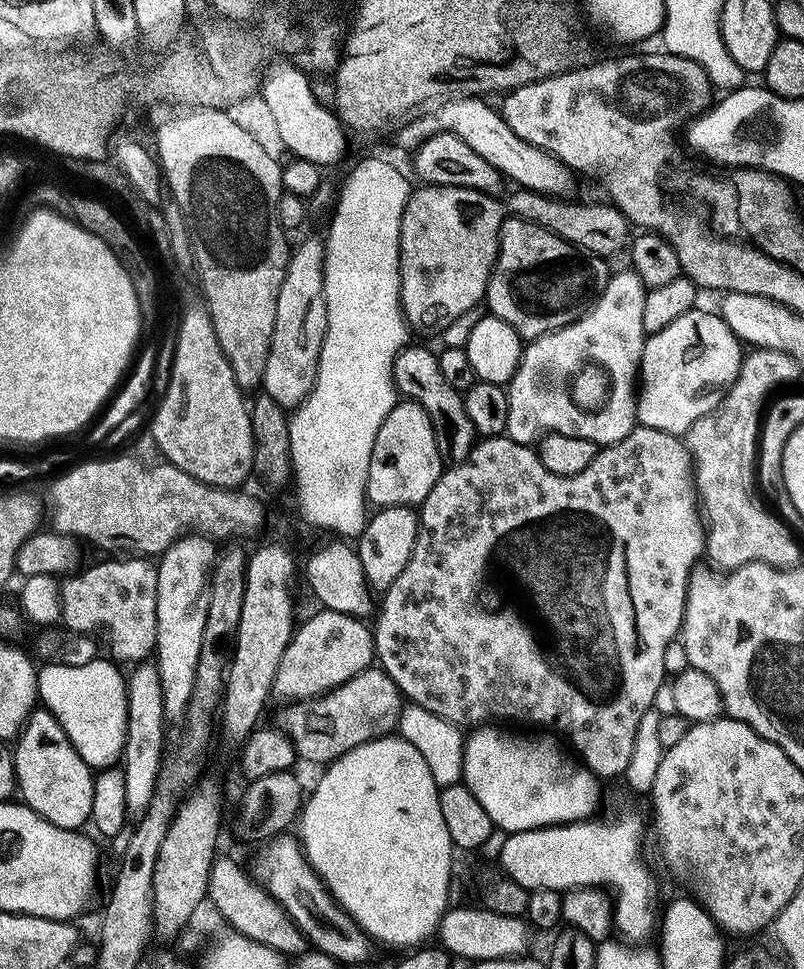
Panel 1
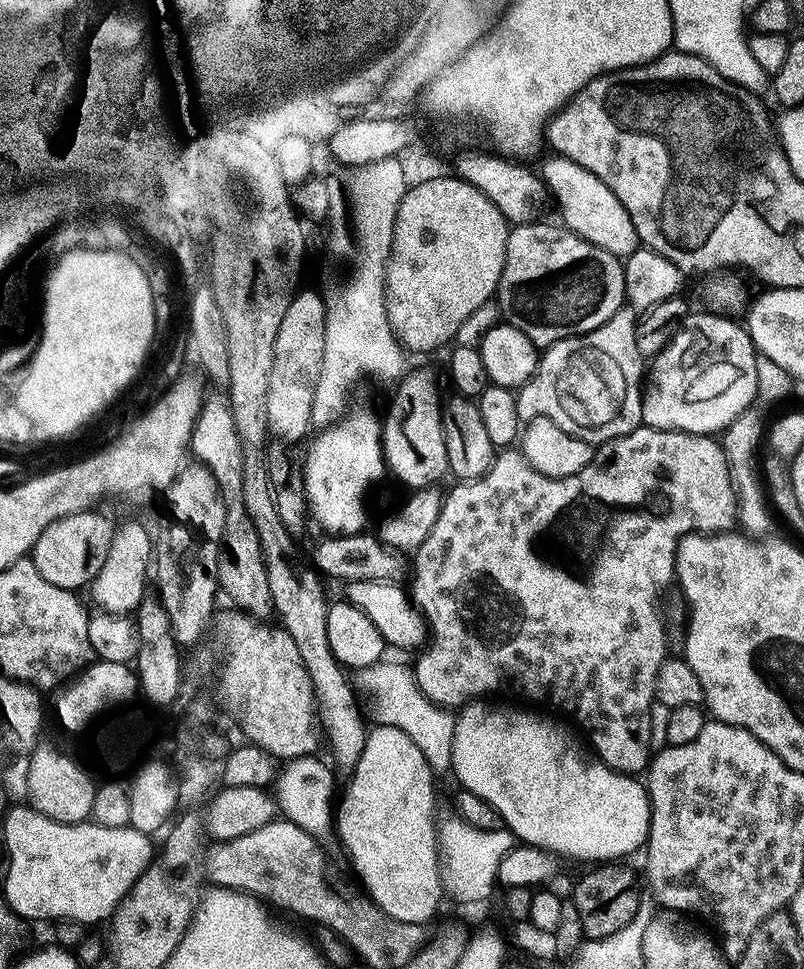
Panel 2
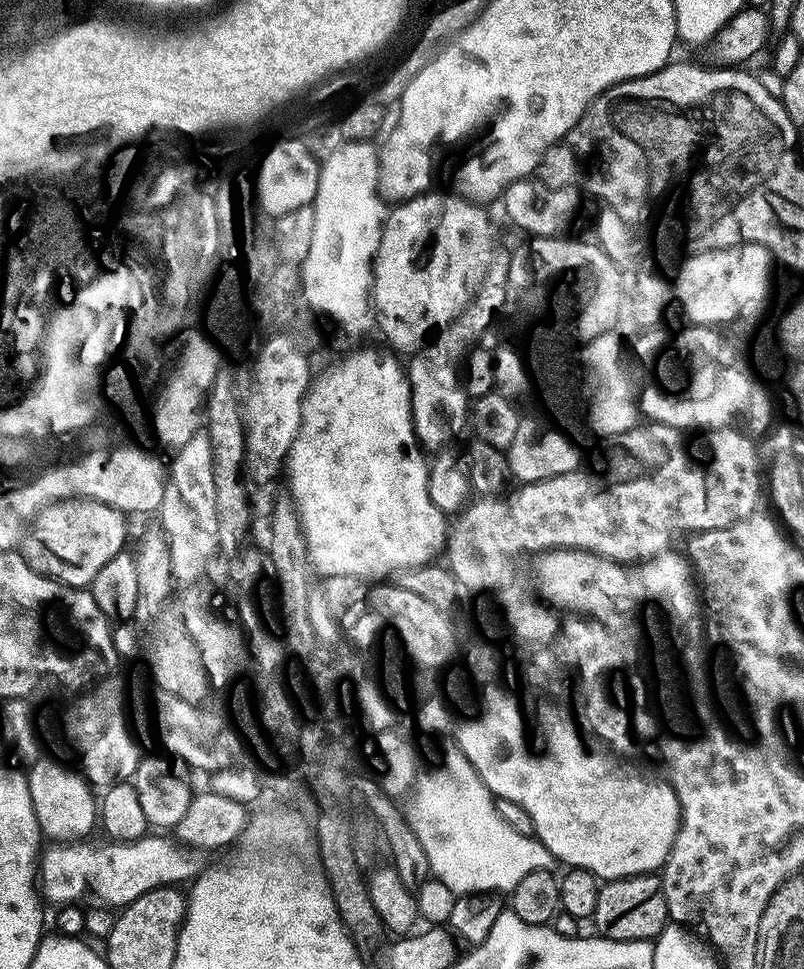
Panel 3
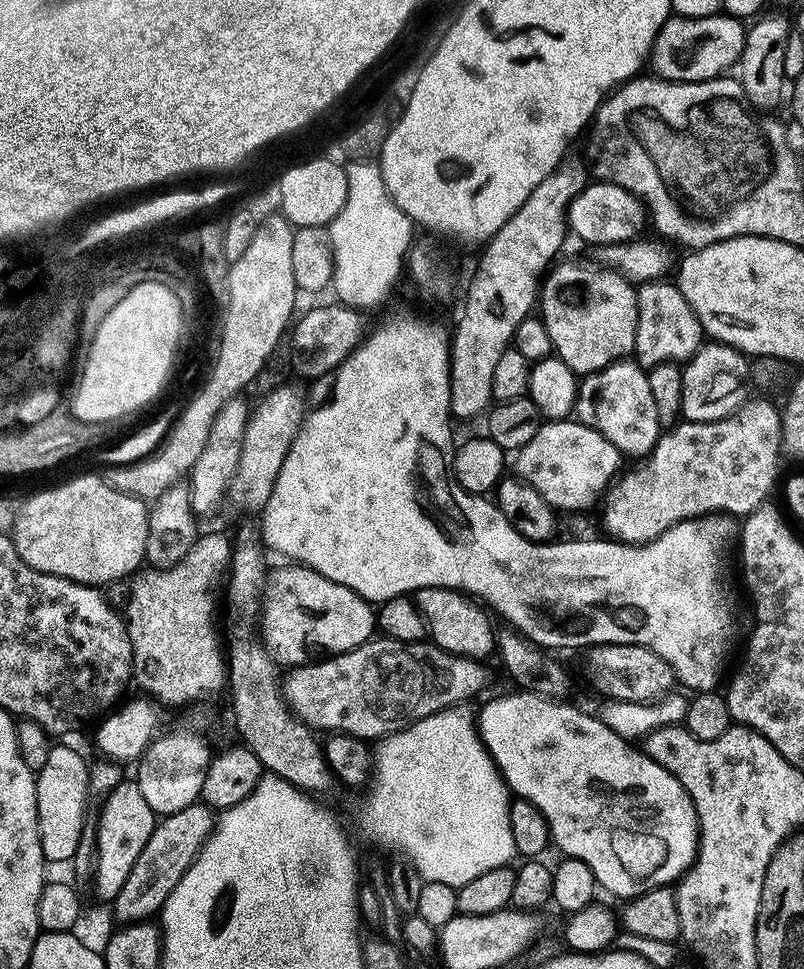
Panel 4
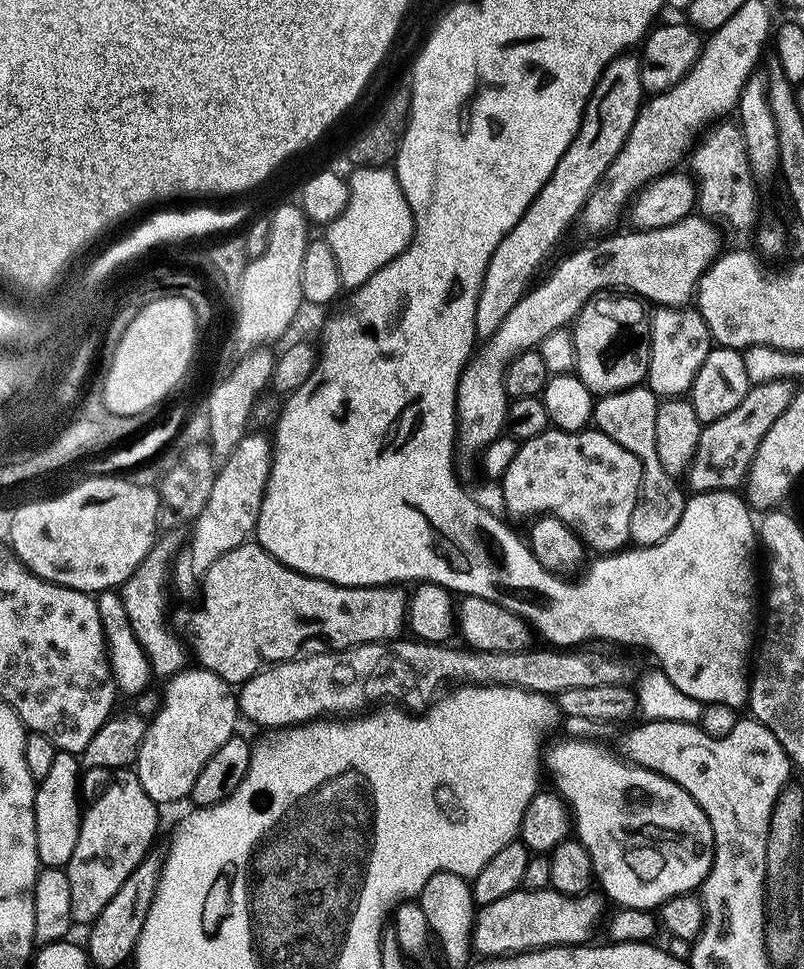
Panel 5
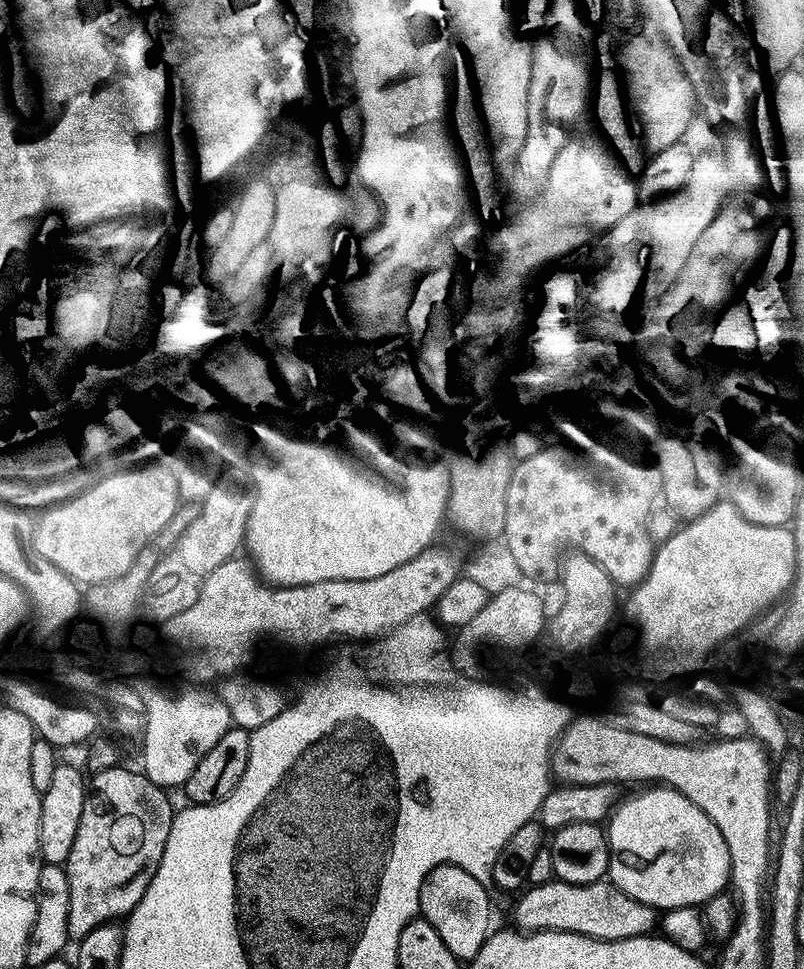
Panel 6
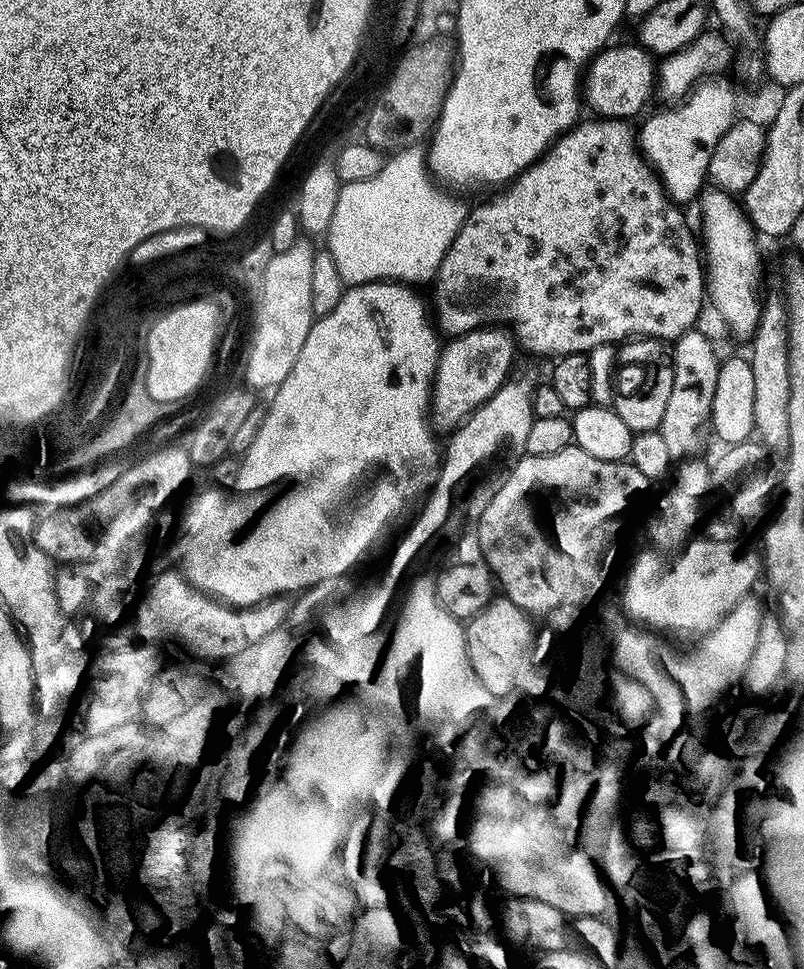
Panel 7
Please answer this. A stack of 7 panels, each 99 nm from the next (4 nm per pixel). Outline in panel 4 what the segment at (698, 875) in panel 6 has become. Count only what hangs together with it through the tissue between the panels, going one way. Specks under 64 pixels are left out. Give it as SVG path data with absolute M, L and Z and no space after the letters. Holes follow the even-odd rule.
M511 690L505 696L496 696L493 700L488 700L478 708L478 731L480 740L484 744L484 749L492 755L492 761L496 763L496 768L504 777L504 783L519 799L528 800L540 812L542 819L548 826L548 834L551 843L564 851L565 857L581 860L590 866L594 874L597 885L608 892L613 892L616 896L631 898L641 896L644 892L649 892L652 888L662 888L671 885L680 879L687 872L692 861L696 859L696 849L700 842L700 821L692 805L692 800L686 794L686 790L674 778L674 774L667 772L661 764L654 762L643 752L633 741L623 740L610 726L606 726L600 721L599 715L583 712L580 708L575 708L572 704L566 704L563 699L548 699L539 696L538 693L523 690Z

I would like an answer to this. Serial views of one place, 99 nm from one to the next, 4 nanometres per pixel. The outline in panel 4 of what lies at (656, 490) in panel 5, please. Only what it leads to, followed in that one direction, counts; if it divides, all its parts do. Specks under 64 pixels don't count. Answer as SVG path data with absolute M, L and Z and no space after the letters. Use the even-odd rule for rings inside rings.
M632 358L618 360L601 372L591 372L583 377L576 394L574 416L580 423L598 430L598 434L607 438L625 457L647 457L662 435L648 372Z

